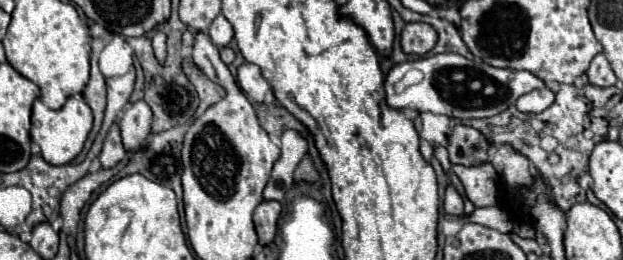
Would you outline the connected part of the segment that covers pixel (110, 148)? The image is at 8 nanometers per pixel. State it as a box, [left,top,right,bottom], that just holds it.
[98,124,126,168]

